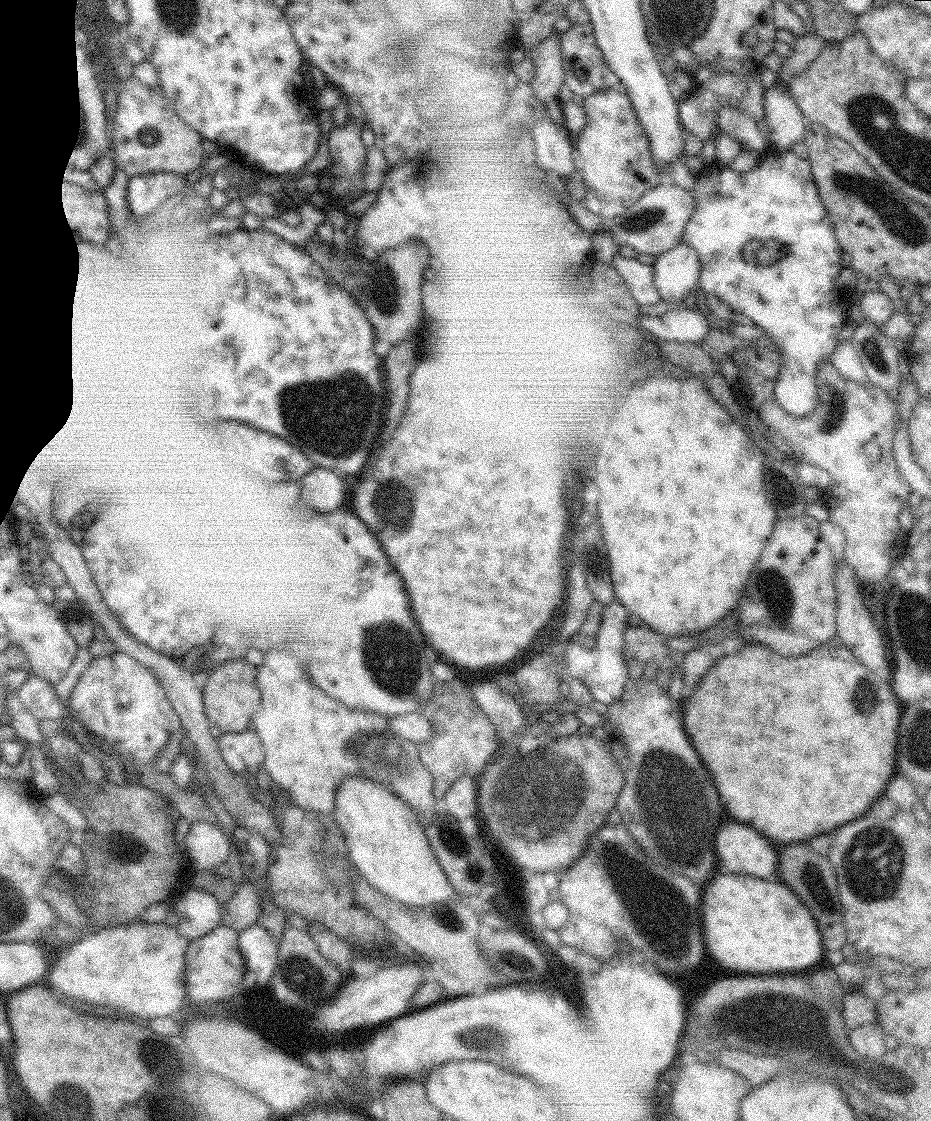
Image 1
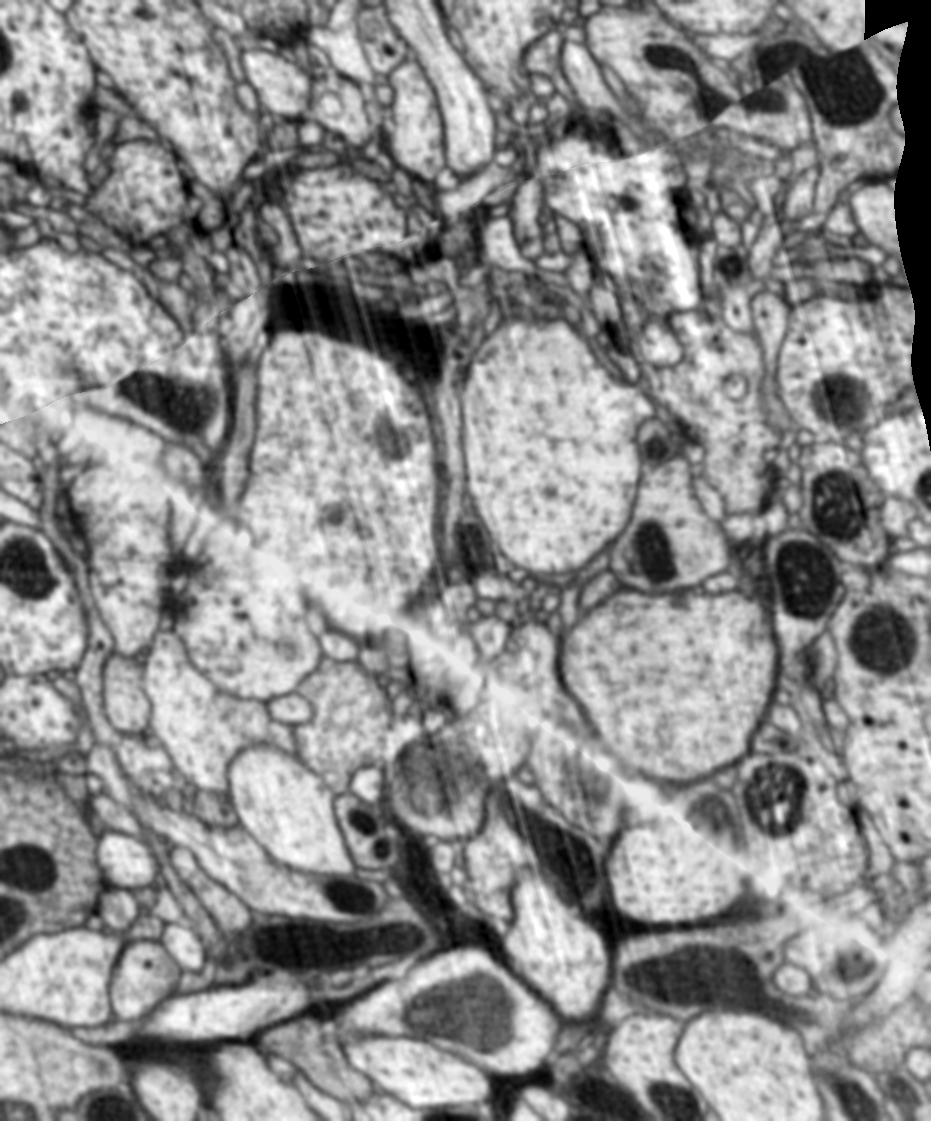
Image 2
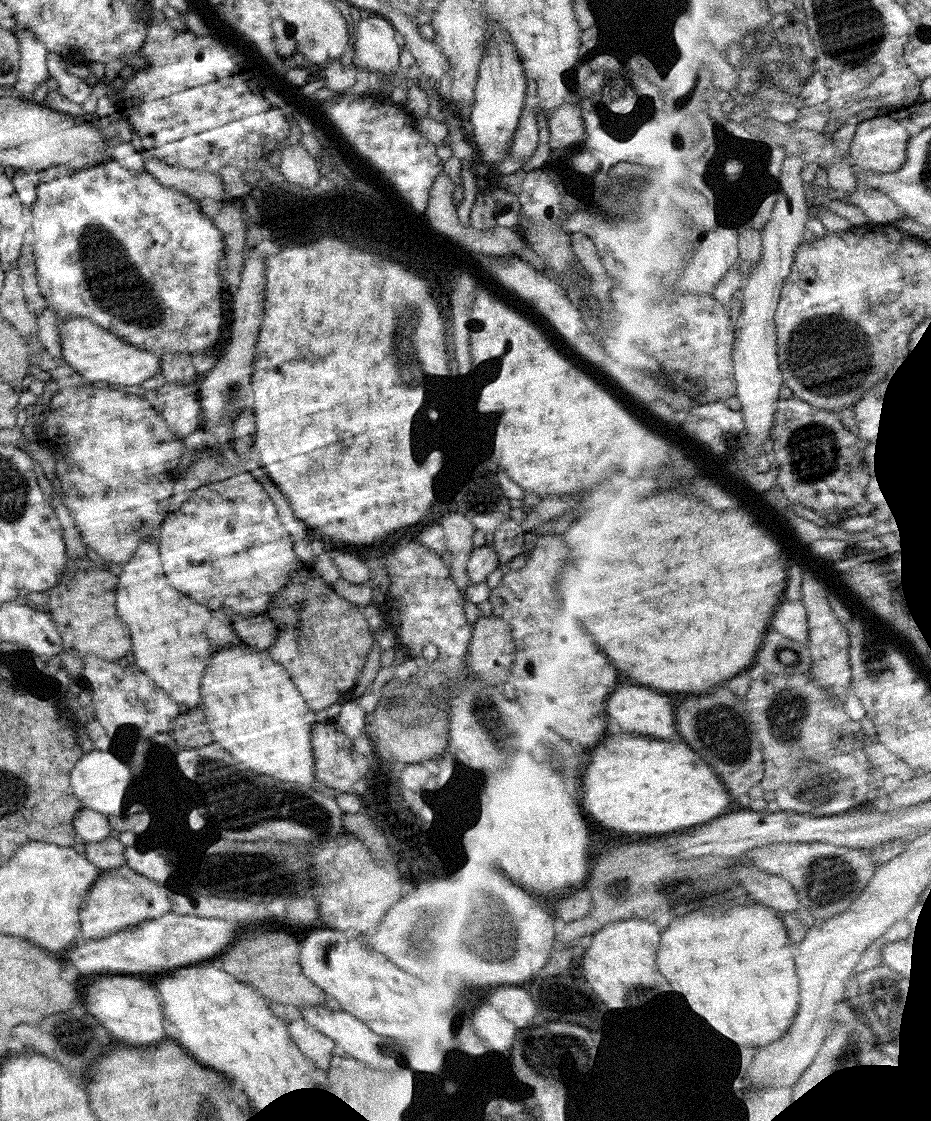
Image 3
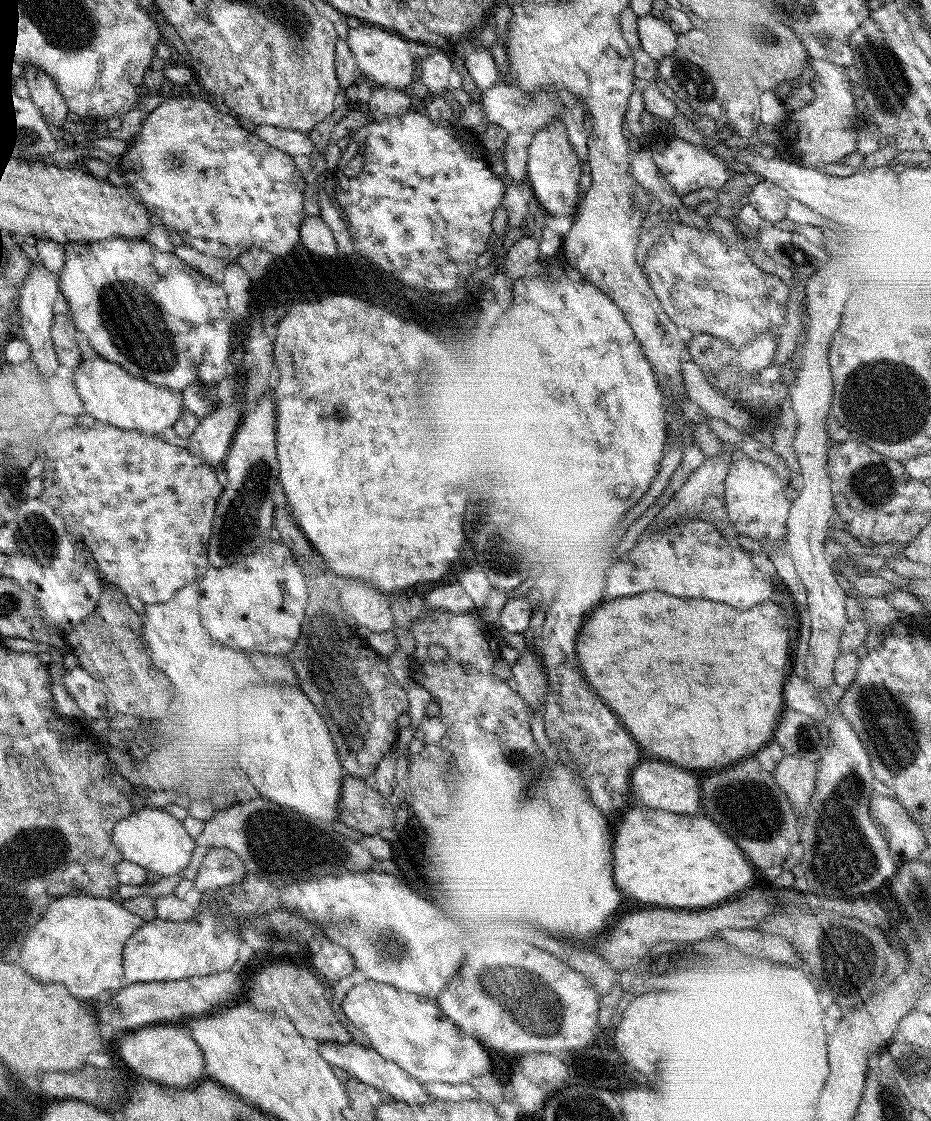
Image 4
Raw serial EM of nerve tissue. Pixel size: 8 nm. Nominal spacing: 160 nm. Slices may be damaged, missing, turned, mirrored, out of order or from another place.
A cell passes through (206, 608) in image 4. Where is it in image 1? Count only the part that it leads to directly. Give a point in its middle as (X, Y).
(349, 625)

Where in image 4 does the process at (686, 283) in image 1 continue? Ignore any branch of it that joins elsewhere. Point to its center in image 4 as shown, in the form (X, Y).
(511, 108)

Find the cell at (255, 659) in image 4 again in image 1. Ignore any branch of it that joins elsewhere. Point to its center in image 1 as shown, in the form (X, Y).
(413, 726)

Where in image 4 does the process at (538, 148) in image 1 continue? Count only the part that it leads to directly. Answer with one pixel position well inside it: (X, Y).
(435, 73)

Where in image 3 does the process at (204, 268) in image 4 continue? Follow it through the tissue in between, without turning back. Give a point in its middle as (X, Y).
(201, 187)

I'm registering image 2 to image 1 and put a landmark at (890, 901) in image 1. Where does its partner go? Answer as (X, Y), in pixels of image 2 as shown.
(799, 836)

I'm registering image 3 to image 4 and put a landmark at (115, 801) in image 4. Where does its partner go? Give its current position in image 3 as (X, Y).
(73, 744)

